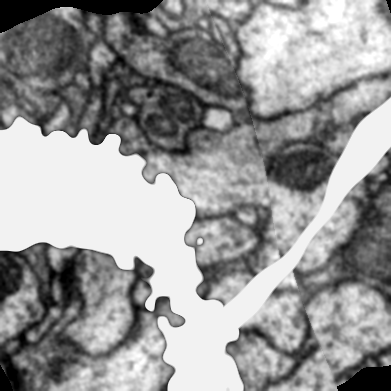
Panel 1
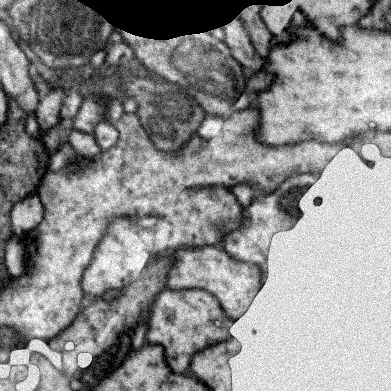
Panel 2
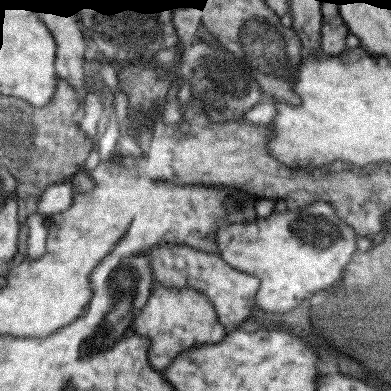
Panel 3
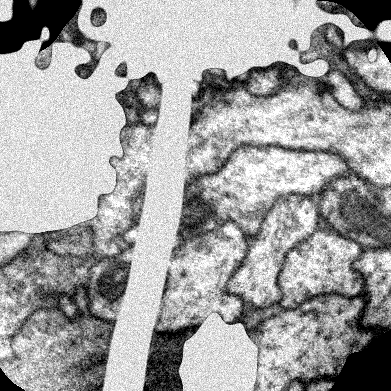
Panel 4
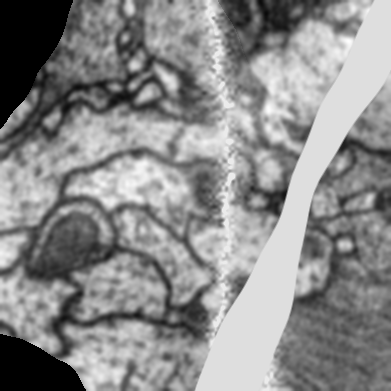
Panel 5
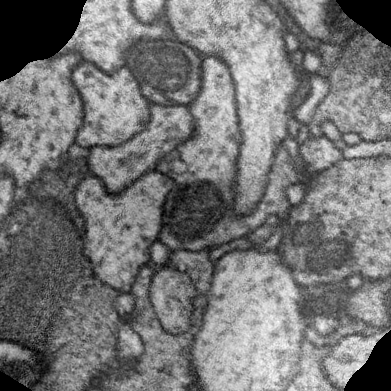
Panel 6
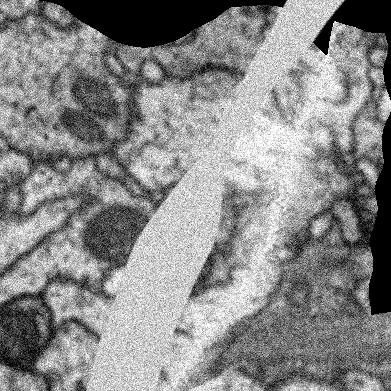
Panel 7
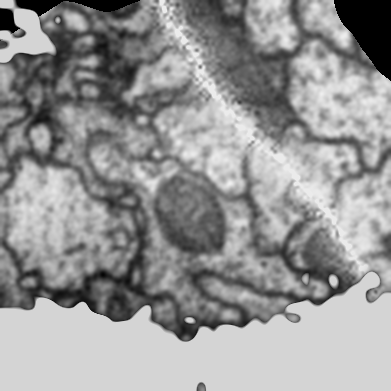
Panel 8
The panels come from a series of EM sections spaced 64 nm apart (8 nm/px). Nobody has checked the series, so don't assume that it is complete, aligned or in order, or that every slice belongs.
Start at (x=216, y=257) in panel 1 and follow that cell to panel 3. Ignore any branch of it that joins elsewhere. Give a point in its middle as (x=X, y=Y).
(x=163, y=212)

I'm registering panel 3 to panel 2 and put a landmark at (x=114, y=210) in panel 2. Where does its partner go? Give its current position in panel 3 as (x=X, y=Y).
(x=155, y=175)

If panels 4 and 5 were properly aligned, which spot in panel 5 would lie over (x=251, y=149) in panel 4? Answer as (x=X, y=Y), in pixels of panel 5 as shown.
(x=135, y=155)

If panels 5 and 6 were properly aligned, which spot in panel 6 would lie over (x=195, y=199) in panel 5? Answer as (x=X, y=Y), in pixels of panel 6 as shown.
(x=190, y=189)

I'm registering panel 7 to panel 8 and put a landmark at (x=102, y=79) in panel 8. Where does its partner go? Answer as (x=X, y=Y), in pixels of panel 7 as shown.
(x=325, y=238)

